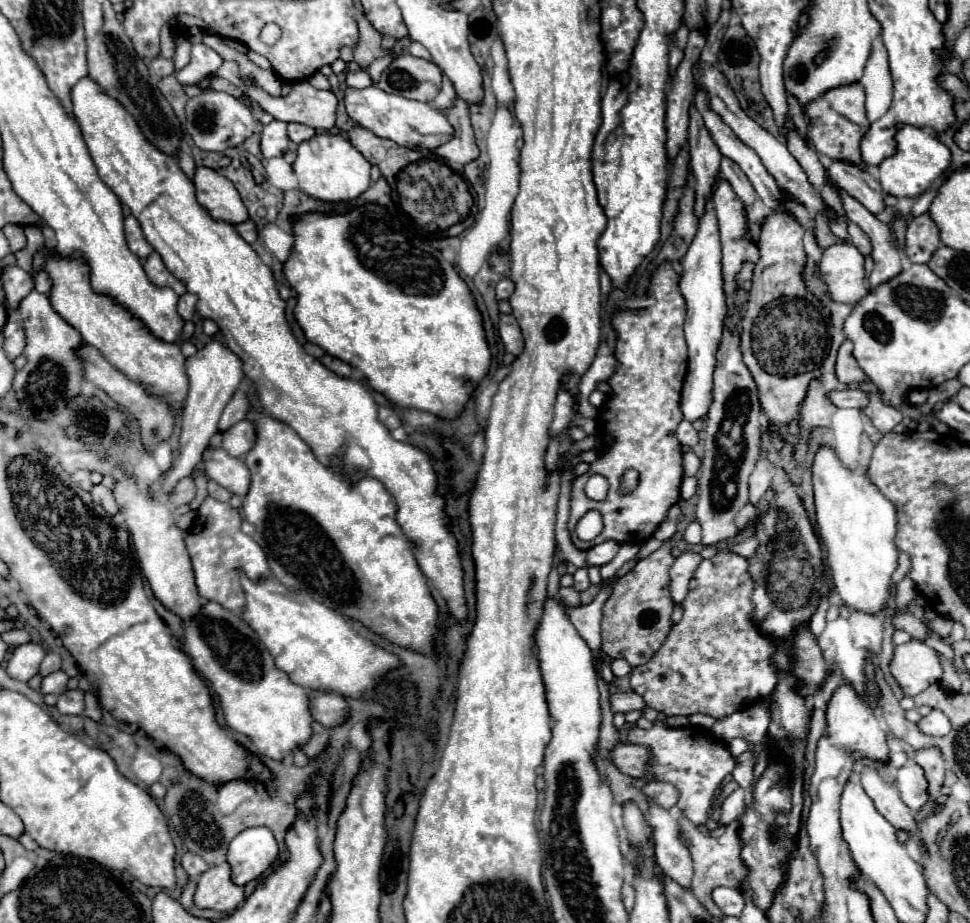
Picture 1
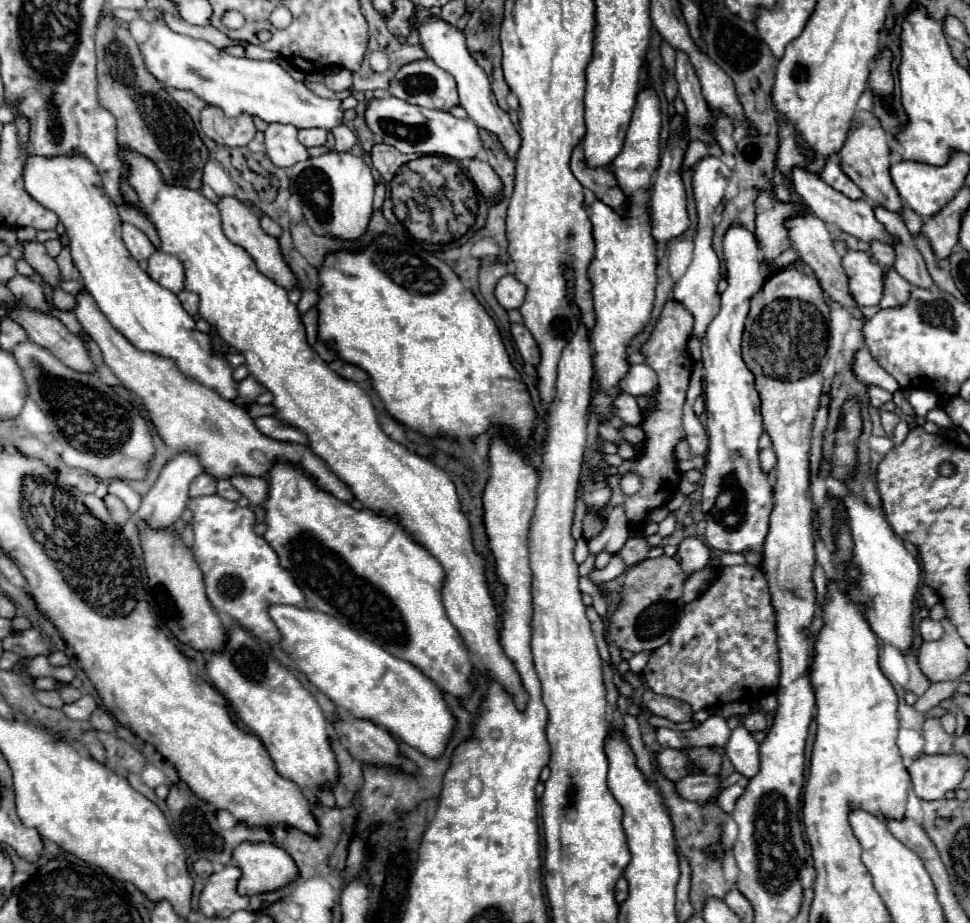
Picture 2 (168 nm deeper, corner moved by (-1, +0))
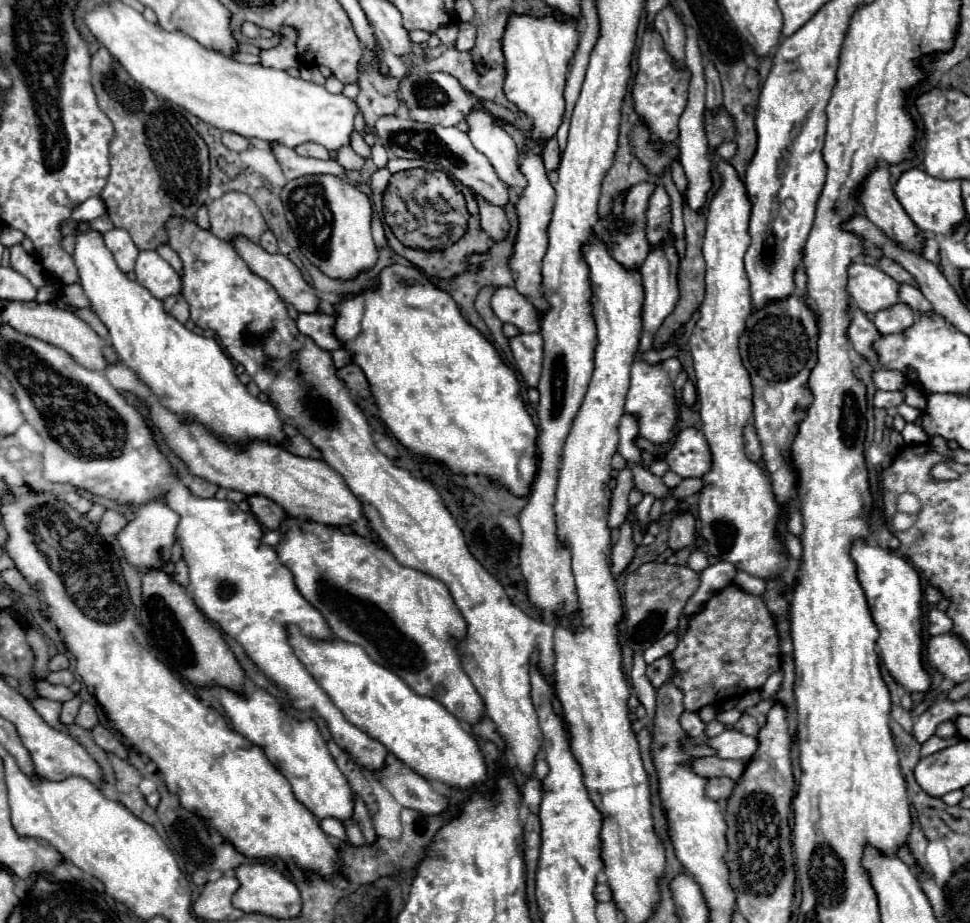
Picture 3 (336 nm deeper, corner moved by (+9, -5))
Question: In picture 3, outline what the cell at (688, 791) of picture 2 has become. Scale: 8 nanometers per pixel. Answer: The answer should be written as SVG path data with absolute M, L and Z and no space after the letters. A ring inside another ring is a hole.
M711 778L711 780L707 782L705 794L707 794L711 800L729 798L731 792L733 792L733 786L735 786L735 782L729 780L729 778Z

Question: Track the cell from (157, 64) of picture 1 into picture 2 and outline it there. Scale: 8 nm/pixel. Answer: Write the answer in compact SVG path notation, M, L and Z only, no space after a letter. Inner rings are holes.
M163 23L151 25L151 35L139 45L147 71L165 87L187 89L201 97L207 105L223 109L227 117L247 113L265 123L285 123L297 129L321 127L331 131L343 125L343 101L315 95L303 81L295 81L277 61L255 61L247 57L233 57L207 41L193 39L171 31Z

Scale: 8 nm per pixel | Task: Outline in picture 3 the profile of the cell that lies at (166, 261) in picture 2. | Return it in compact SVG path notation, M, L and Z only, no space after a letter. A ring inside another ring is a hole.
M151 250L139 252L135 274L137 274L137 282L145 286L159 300L165 300L167 296L181 292L179 274L157 252L151 252Z

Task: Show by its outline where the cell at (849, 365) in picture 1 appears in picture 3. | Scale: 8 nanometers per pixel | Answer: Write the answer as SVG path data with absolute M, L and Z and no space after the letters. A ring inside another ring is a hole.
M875 368L873 370L873 384L877 386L877 390L901 390L903 386L907 386L907 378L897 370Z

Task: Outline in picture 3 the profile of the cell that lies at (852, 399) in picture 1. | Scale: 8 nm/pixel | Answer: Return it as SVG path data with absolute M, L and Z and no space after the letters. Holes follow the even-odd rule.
M877 390L875 396L873 396L873 406L875 408L889 410L889 408L899 406L901 402L903 402L903 394L899 390L897 392L881 392L881 390Z

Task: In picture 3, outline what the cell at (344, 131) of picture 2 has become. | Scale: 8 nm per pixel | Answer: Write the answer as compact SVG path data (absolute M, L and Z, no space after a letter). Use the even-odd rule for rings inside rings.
M345 146L345 148L339 148L337 150L337 162L345 168L345 170L357 170L363 166L363 158L357 156L351 146Z

